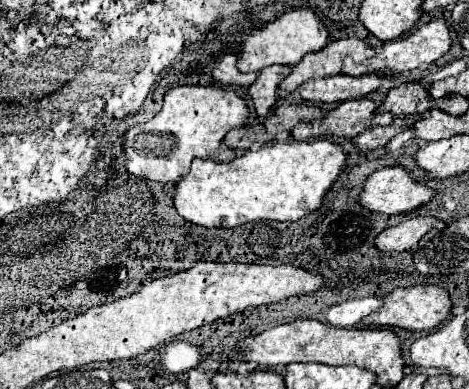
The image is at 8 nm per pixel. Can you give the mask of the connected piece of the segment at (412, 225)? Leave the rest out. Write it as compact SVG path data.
M415 216L397 226L385 228L375 238L375 246L381 252L403 252L403 250L409 250L411 246L415 246L419 242L419 238L423 234L427 234L431 228L441 230L441 228L445 228L445 224L431 216Z

